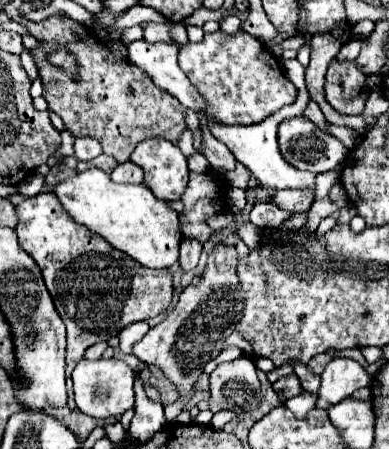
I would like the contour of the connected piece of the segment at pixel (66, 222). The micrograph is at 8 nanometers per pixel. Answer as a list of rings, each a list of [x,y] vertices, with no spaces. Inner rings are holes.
[[[54,194],[26,198],[16,210],[20,246],[42,268],[46,288],[68,330],[66,356],[70,360],[80,360],[86,348],[118,336],[132,322],[168,312],[172,300],[172,274],[168,270],[146,268],[112,248],[104,238],[76,224]]]

